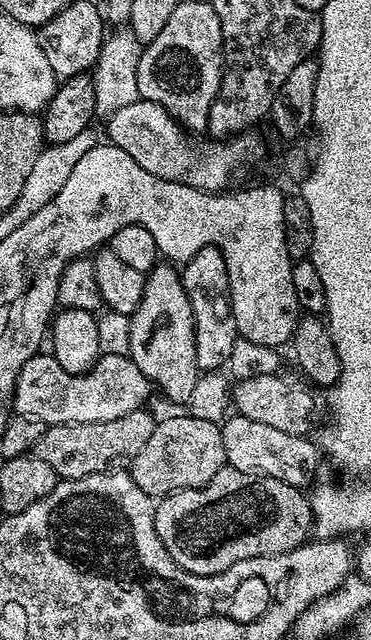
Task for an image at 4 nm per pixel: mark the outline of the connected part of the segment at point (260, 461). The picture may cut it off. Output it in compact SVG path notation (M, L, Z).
M240 415L226 416L221 425L221 434L228 468L247 471L247 475L263 475L279 479L283 483L298 487L314 484L313 476L317 473L319 449L314 442L314 446L312 445L309 437L287 435L287 431L279 431L267 423L259 423L256 419L247 419Z

